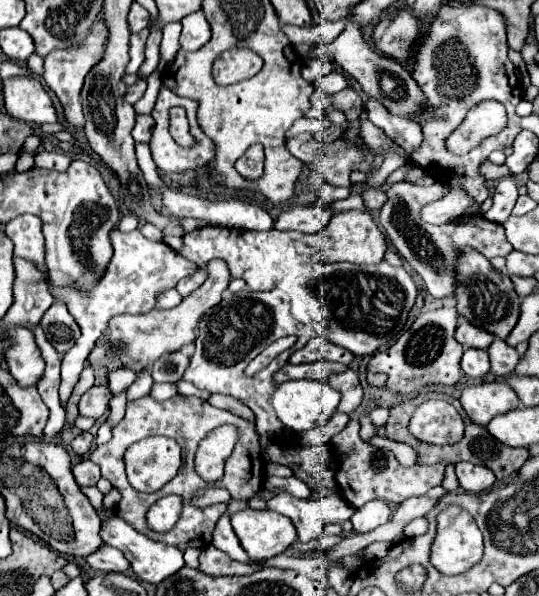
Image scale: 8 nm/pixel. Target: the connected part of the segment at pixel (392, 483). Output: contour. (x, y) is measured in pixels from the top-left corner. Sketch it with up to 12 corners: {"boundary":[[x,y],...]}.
{"boundary":[[360,423],[332,437],[336,485],[352,505],[402,503],[442,485],[448,463],[404,467],[362,441]]}

